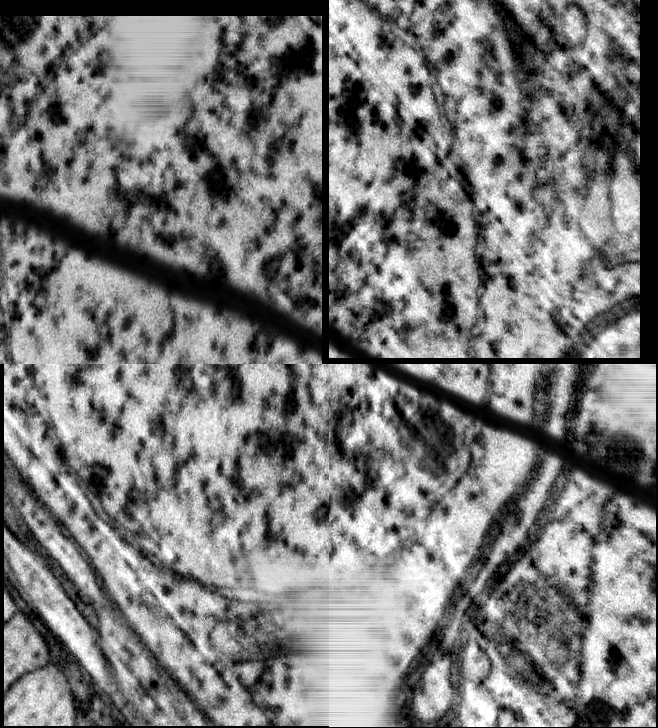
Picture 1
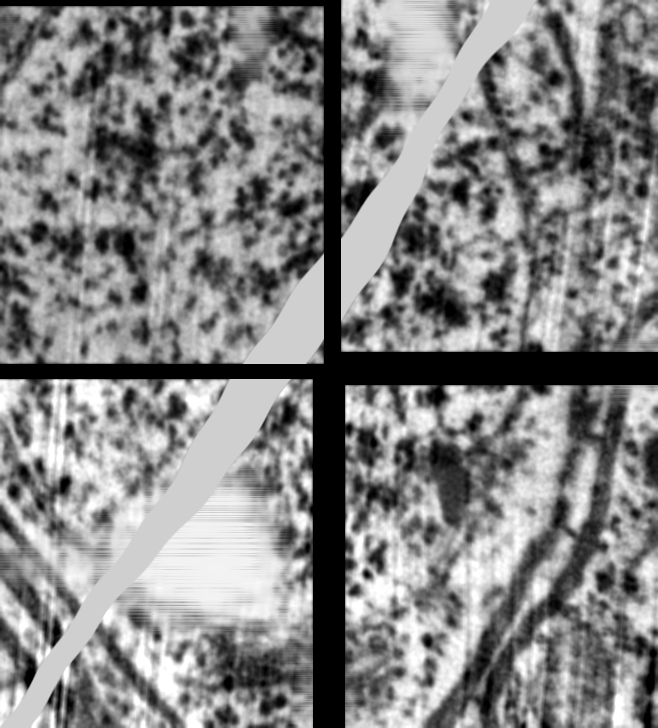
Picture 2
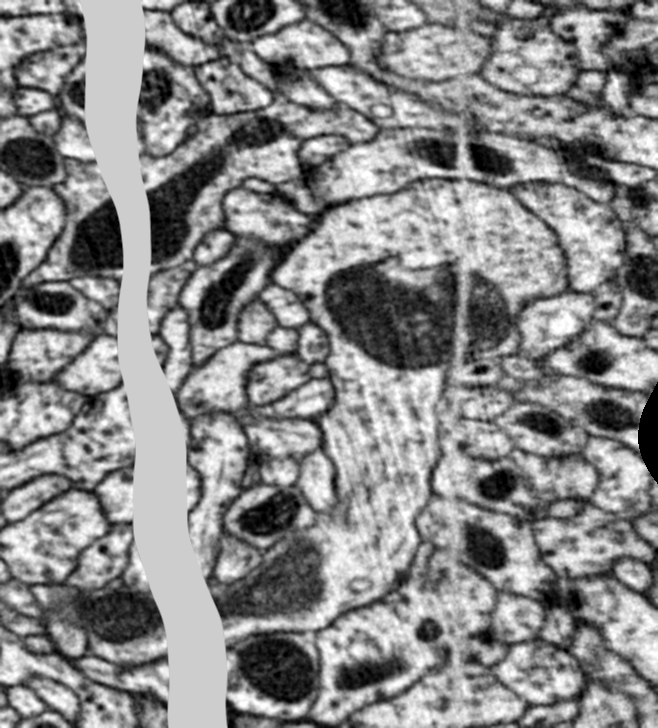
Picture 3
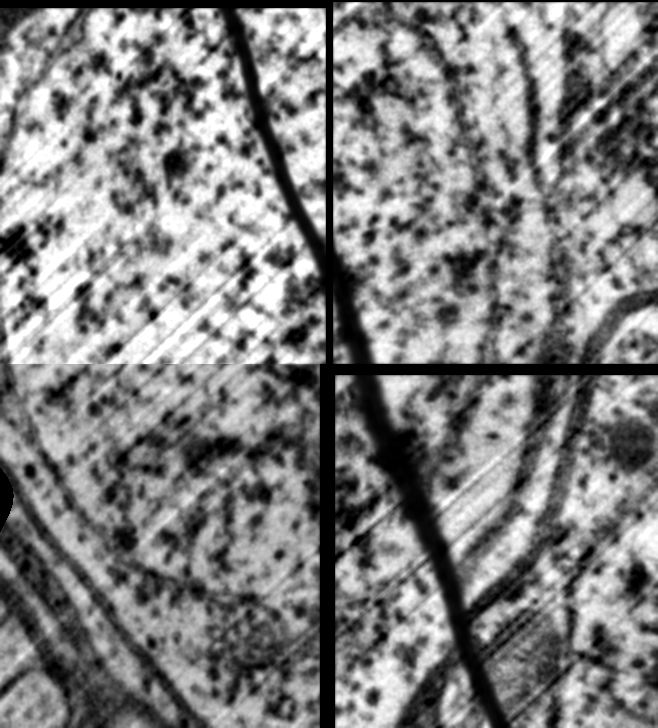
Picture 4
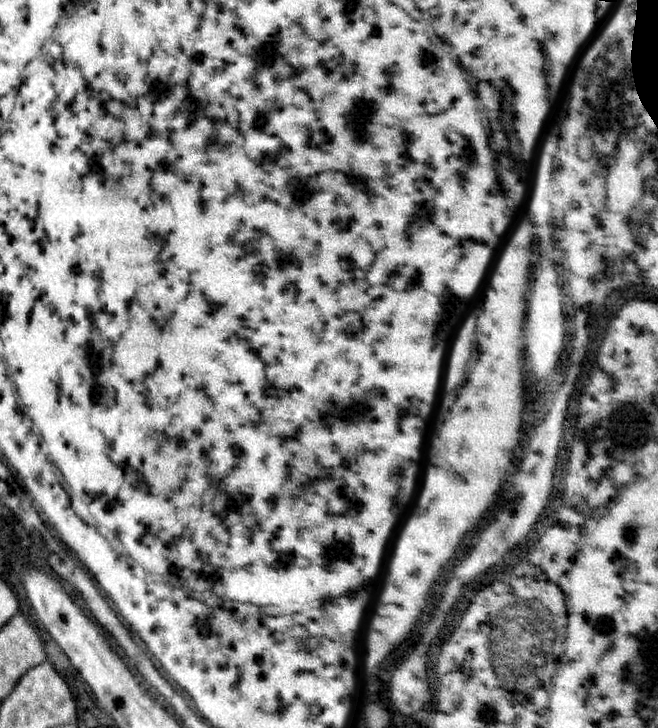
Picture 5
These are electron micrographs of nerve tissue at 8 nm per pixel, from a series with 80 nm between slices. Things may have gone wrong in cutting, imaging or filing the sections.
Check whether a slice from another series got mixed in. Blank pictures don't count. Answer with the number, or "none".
3

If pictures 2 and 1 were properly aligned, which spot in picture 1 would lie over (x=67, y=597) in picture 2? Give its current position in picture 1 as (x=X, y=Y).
(x=100, y=578)

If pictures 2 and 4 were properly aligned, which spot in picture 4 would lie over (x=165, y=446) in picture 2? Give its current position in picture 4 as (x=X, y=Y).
(x=209, y=435)

